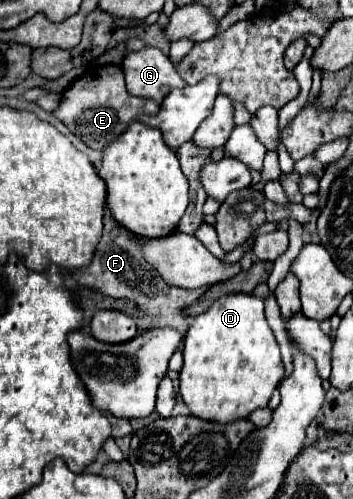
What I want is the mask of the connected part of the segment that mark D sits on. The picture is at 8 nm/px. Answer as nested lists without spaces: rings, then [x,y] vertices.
[[[228,293],[218,297],[190,325],[184,337],[184,367],[180,371],[180,395],[192,415],[208,421],[230,423],[248,417],[254,409],[266,407],[274,389],[284,379],[284,363],[278,341],[264,313],[264,299],[252,293]]]

